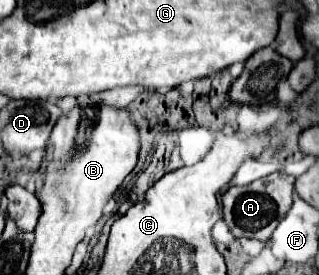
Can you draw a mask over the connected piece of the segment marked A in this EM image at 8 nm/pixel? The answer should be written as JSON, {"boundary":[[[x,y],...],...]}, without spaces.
{"boundary":[[[271,173],[245,187],[229,187],[229,191],[223,195],[223,213],[231,233],[235,237],[267,241],[293,203],[291,201],[293,183],[295,183],[295,177],[287,173]]]}

